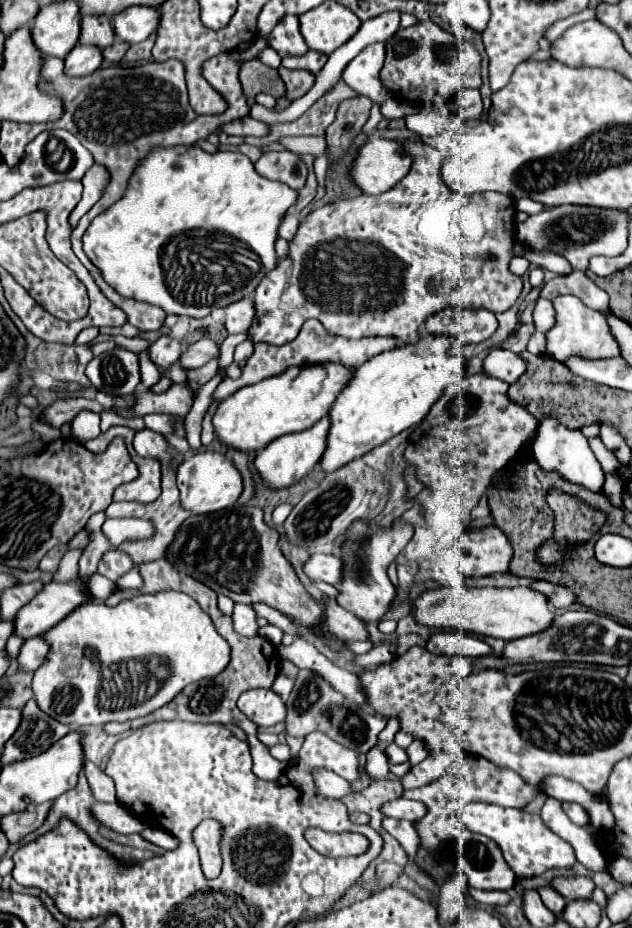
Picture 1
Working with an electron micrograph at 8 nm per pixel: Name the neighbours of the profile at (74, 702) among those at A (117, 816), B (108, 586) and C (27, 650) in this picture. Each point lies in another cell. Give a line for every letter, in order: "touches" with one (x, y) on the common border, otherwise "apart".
A: apart
B: touches (95, 602)
C: touches (45, 656)

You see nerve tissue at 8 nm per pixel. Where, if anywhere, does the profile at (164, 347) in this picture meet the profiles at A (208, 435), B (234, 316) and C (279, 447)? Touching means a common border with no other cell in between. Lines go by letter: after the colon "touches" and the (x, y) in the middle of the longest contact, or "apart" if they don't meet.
A: apart
B: apart
C: apart

